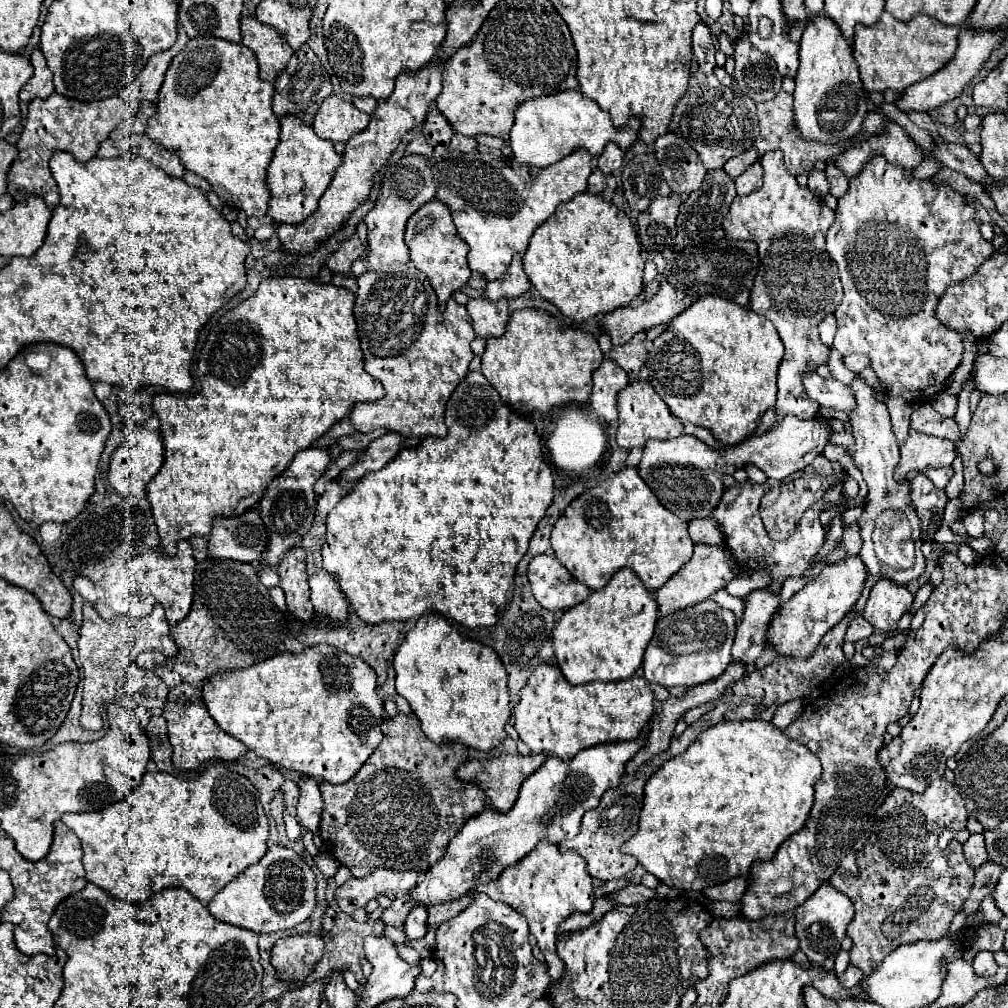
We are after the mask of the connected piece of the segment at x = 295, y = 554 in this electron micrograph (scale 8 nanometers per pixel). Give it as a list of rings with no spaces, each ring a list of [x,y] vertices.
[[[290,548],[278,564],[280,588],[286,594],[288,610],[294,618],[302,622],[310,620],[314,614],[312,604],[310,604],[310,588],[308,588],[308,574],[306,574],[304,558],[306,556],[302,548]]]

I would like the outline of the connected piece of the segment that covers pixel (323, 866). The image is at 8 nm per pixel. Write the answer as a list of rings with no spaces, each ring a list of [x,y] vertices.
[[[318,854],[314,856],[314,864],[320,868],[320,872],[326,876],[326,878],[332,878],[340,866],[340,862],[336,858],[332,858],[330,854]]]

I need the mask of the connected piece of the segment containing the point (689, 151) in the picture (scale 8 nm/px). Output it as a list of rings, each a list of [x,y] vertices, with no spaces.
[[[676,132],[658,136],[654,142],[662,174],[674,194],[690,194],[702,186],[706,168],[690,144]]]

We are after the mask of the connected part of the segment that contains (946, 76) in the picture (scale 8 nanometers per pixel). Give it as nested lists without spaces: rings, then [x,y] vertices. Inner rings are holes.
[[[962,26],[960,34],[958,34],[958,50],[956,50],[954,58],[944,68],[940,68],[936,74],[928,76],[922,82],[916,82],[916,84],[908,86],[902,92],[902,96],[898,100],[894,100],[894,106],[898,110],[902,110],[902,112],[910,112],[910,110],[936,110],[938,106],[946,104],[948,100],[958,98],[964,92],[964,88],[972,82],[972,78],[982,70],[984,62],[988,60],[992,50],[1004,40],[1004,36],[1006,36],[1004,28],[988,30],[988,32],[978,32],[978,30]]]

